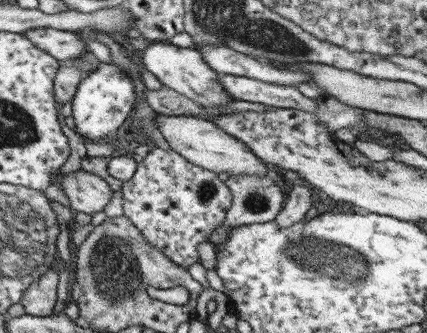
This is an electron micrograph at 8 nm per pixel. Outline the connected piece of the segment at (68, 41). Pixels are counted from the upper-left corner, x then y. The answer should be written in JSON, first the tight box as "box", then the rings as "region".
{"box":[21,28,88,64],"region":[[[38,28],[27,31],[21,36],[25,36],[27,40],[33,42],[33,45],[62,64],[67,64],[88,51],[81,38],[76,34],[52,28]]]}

